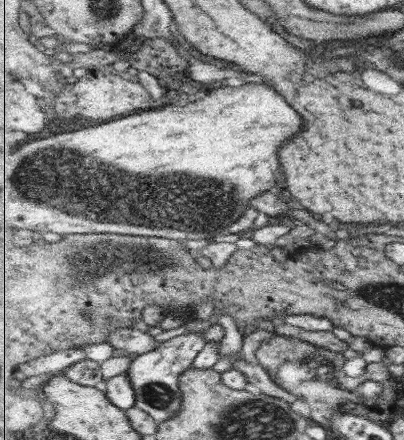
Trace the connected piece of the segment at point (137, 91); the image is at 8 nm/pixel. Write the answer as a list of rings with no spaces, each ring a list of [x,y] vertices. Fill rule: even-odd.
[[[98,70],[98,79],[94,79],[94,73],[90,73],[90,79],[84,81],[69,82],[64,91],[55,99],[54,107],[57,115],[64,118],[82,117],[88,121],[110,121],[118,117],[136,114],[139,110],[152,110],[156,108],[156,101],[152,95],[138,82],[122,78],[118,74],[111,74]]]

